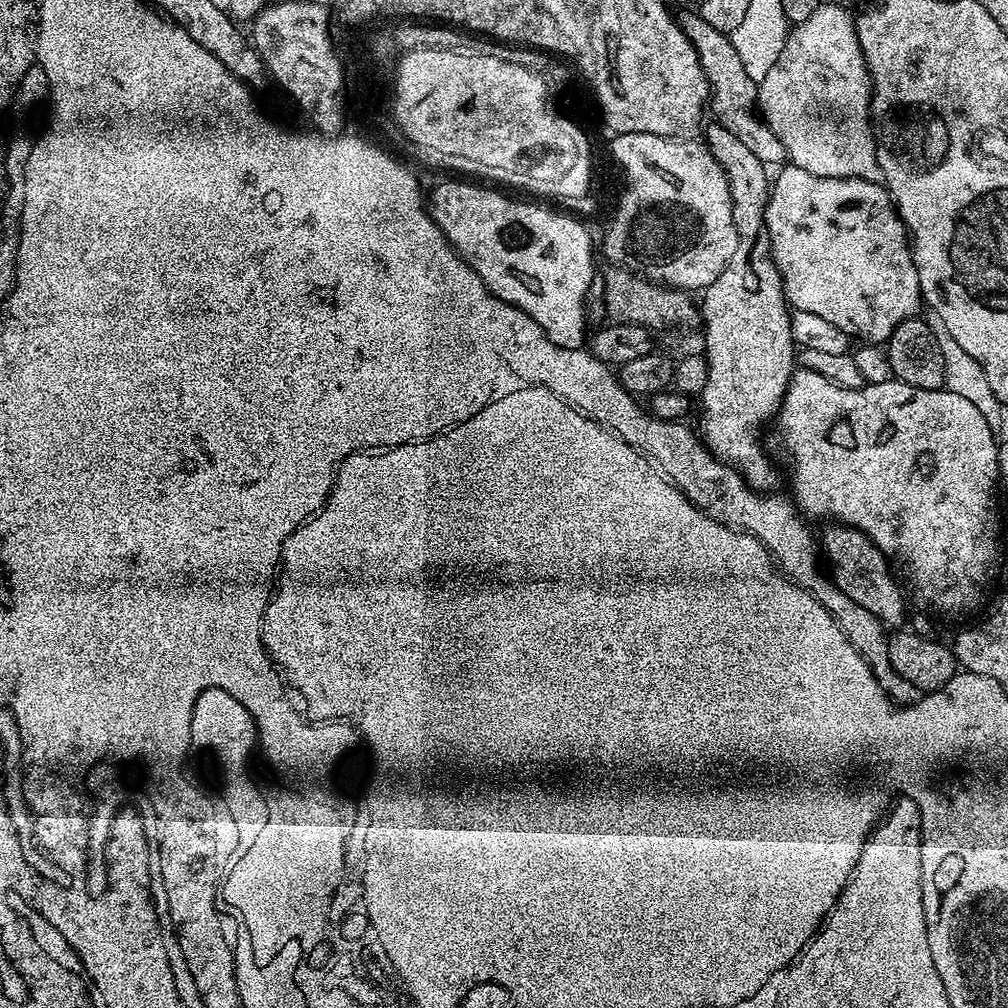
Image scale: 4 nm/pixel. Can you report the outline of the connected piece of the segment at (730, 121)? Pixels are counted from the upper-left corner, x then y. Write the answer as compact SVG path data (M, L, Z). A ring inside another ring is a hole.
M699 11L679 13L678 23L686 38L700 55L700 65L710 89L710 112L713 112L715 123L726 126L735 137L742 141L751 152L765 166L780 166L785 163L784 147L782 142L770 130L770 126L763 120L756 103L757 81L746 74L742 61L738 58L738 50L734 50L732 37L722 30L714 30L700 17Z

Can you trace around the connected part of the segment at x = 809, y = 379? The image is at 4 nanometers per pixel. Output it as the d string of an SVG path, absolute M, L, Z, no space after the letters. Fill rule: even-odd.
M797 367L793 371L784 401L774 423L780 431L780 444L788 455L788 468L792 471L791 499L797 509L805 517L817 516L818 519L828 519L828 522L846 524L856 528L882 550L895 571L902 577L903 583L912 587L912 592L928 608L936 612L968 612L976 608L988 596L988 583L996 576L996 567L1000 564L1000 512L996 509L996 496L992 491L1000 480L1000 450L997 433L982 418L976 407L959 394L949 392L944 388L938 390L918 390L918 386L910 386L895 378L880 380L877 384L865 383L858 390L846 390L826 378L822 374L814 374L814 370Z

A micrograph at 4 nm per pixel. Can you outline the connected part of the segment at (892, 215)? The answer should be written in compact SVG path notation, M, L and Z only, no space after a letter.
M784 166L775 173L770 184L768 194L768 209L766 210L766 226L770 234L770 246L772 247L772 259L775 260L780 277L784 283L784 297L789 305L795 310L810 310L810 314L818 314L821 318L826 318L838 326L838 330L847 332L849 337L861 336L864 340L869 340L872 344L883 345L890 338L890 334L903 320L913 319L916 312L922 308L922 297L920 295L920 278L916 264L912 260L912 245L904 221L900 218L900 213L896 210L896 203L892 201L892 195L884 187L883 183L875 184L869 180L859 180L858 178L822 178L810 174L801 168Z

